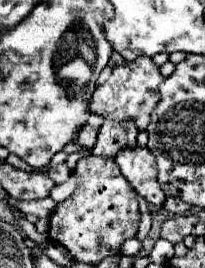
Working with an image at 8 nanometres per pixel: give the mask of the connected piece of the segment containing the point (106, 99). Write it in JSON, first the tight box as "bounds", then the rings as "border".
{"bounds":[89,58,163,130],"border":[[[141,58],[139,62],[125,62],[121,66],[115,66],[109,80],[93,92],[89,110],[97,112],[105,118],[115,118],[115,120],[133,118],[137,122],[137,128],[145,130],[149,124],[149,116],[159,102],[161,82],[163,82],[163,76],[159,74],[159,70],[151,62],[151,58]]]}

